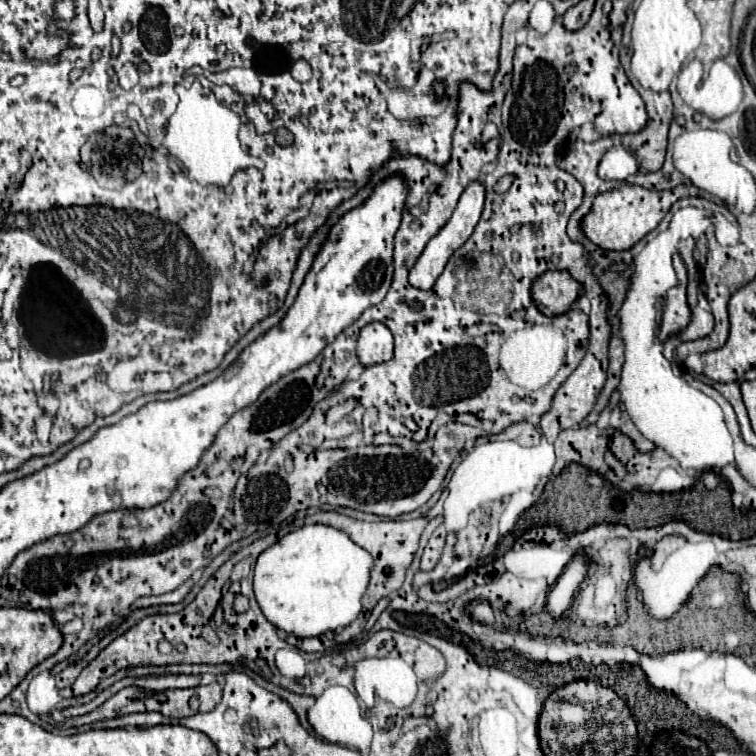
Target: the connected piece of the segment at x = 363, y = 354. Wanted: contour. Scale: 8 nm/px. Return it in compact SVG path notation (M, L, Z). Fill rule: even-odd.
M369 323L357 339L357 355L361 365L375 365L393 357L393 335L385 323Z

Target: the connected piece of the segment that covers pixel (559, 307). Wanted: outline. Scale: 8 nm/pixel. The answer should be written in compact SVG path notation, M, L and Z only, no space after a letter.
M547 271L531 285L531 297L537 309L547 317L569 311L579 295L581 283L577 283L567 271Z

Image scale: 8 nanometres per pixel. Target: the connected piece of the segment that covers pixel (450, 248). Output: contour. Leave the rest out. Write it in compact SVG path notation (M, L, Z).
M473 181L463 193L461 193L461 199L457 203L457 209L453 213L453 217L445 223L445 227L427 243L427 247L423 249L421 257L417 259L417 263L413 265L413 269L409 271L409 283L417 289L431 289L437 281L437 277L443 273L449 257L471 237L475 225L479 223L479 217L483 213L483 203L485 203L485 187L479 183L479 181Z

